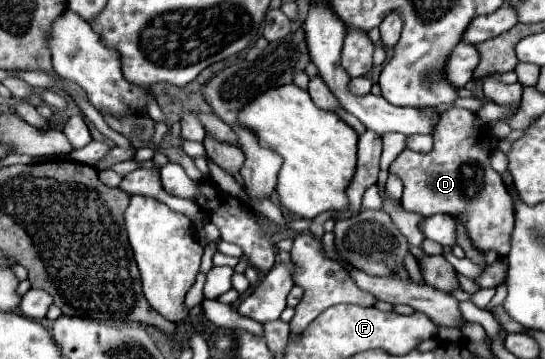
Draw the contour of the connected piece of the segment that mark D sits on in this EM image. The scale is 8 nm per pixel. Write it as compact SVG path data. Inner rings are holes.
M451 108L441 114L441 122L434 132L434 148L429 154L405 148L389 166L389 172L403 182L401 206L421 216L457 216L463 222L471 244L481 254L495 250L505 258L511 250L509 234L515 220L513 200L501 182L501 176L489 164L489 152L481 150L479 138L471 138L475 132L473 114L465 108Z

